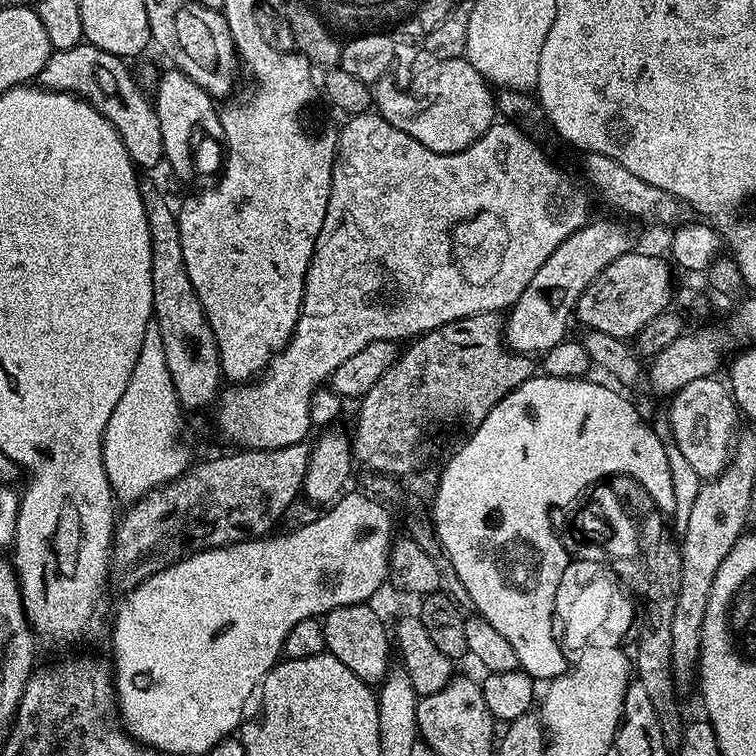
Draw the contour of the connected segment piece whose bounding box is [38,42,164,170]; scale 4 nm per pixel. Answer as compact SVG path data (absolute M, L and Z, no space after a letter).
M82 42L78 46L70 46L70 50L52 51L39 74L38 84L49 92L69 92L71 96L88 101L98 114L109 120L114 130L118 130L137 169L156 168L164 160L162 126L155 103L140 93L139 86L132 81L128 64L123 56L106 54L106 50L98 50L98 46Z

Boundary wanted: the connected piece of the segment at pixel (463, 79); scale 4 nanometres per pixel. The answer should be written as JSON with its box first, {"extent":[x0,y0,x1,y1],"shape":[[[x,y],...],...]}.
{"extent":[374,59,498,152],"shape":[[[468,59],[436,60],[429,68],[421,67],[402,94],[397,93],[391,79],[379,81],[374,88],[374,108],[386,118],[386,122],[398,126],[398,130],[422,142],[422,146],[435,152],[461,152],[463,148],[469,148],[479,136],[486,134],[486,130],[497,119],[498,100],[496,96],[492,97],[491,90],[489,82]]]}

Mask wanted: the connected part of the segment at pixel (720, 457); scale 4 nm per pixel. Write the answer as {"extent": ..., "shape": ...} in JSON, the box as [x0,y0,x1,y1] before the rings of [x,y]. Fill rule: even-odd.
{"extent":[666,376,738,482],"shape":[[[716,376],[698,378],[686,386],[677,388],[671,397],[672,405],[666,410],[673,438],[682,455],[707,482],[723,470],[728,464],[737,435],[736,416],[738,409],[727,383]],[[673,399],[673,400],[672,400]]]}

